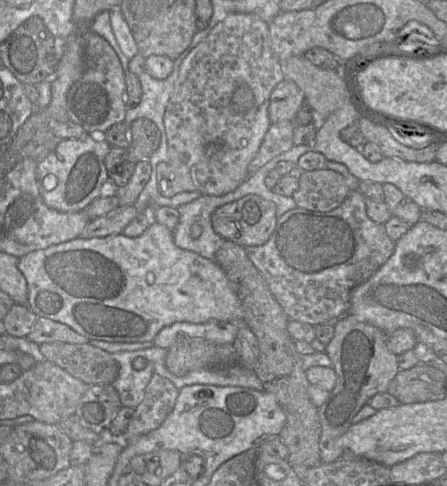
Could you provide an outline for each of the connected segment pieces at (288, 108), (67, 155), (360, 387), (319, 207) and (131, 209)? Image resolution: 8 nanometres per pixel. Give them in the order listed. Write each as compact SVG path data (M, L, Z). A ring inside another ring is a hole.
M284 78L270 94L268 116L271 124L295 120L304 102L303 91L293 81Z
M92 132L82 139L61 139L55 150L38 162L36 176L40 194L49 208L59 212L82 211L101 196L101 188L109 177L104 160L112 147L102 134ZM50 174L57 177L58 183L54 189L46 191L42 187L42 179Z
M348 313L335 321L334 326L334 336L326 346L326 353L333 363L336 384L329 392L327 401L318 407L322 463L331 463L343 454L342 436L352 425L354 416L374 395L386 392L389 383L399 371L397 356L388 348L387 333L383 330L370 323L358 321Z
M328 168L301 171L299 182L292 197L297 207L311 211L331 211L350 193L344 177Z
M133 205L118 206L107 214L89 221L79 237L89 239L122 233L129 222L140 213Z

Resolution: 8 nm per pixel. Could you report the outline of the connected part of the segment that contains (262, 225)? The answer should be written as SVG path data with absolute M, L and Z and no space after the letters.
M248 194L218 207L212 213L212 227L226 241L244 247L262 245L276 227L276 210L274 202Z

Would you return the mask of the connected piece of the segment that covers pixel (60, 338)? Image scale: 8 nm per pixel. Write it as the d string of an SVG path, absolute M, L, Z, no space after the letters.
M41 316L37 317L27 338L38 345L53 342L86 344L90 341L87 337L78 334L66 324Z

